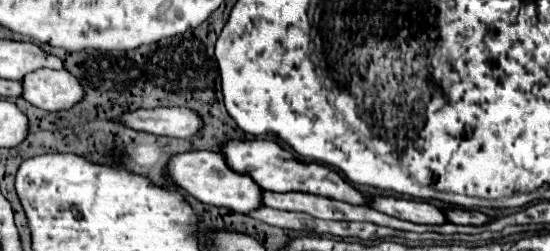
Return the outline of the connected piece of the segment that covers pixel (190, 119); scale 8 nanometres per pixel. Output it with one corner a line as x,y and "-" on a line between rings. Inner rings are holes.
152,108
128,112
120,118
126,126
134,130
144,130
150,134
172,136
172,138
192,138
202,128
202,118
188,108

